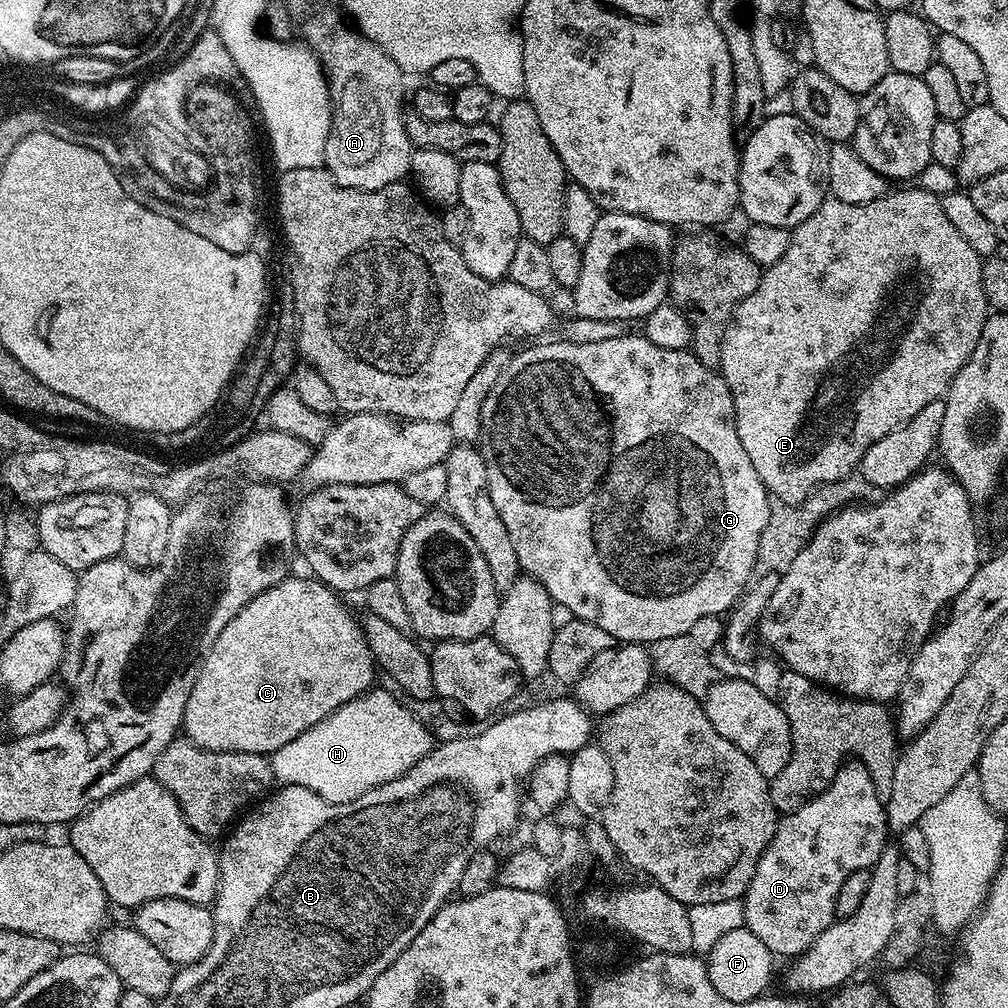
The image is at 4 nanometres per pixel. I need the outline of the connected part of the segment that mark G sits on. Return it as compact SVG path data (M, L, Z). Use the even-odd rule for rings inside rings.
M627 334L627 335L624 335L624 336L622 336L622 337L618 337L618 338L609 338L609 339L607 339L607 340L606 340L606 341L602 341L602 342L589 342L589 343L583 343L583 344L582 344L582 345L578 345L578 344L571 344L571 342L569 342L569 341L568 341L568 340L565 340L565 339L561 339L561 340L560 340L560 341L559 341L559 343L560 343L560 344L540 344L540 343L544 343L544 342L536 342L536 343L533 343L533 344L536 344L536 345L534 345L534 346L533 346L533 348L524 348L524 349L522 349L522 350L521 350L521 352L520 352L520 353L518 353L518 354L517 354L517 356L516 356L516 353L515 353L515 355L513 355L513 356L512 356L512 357L511 357L511 359L509 359L509 361L508 361L508 365L507 365L507 366L506 366L506 370L502 370L502 374L501 374L501 375L500 375L500 377L499 377L499 378L498 378L498 382L494 382L494 390L490 390L490 394L486 394L486 402L482 402L482 426L481 426L481 427L480 427L480 434L481 434L481 437L482 437L482 443L481 443L481 444L480 444L480 445L479 445L479 450L480 450L480 453L481 453L481 454L483 454L483 455L484 455L484 461L485 461L485 462L486 462L486 482L487 482L487 483L488 483L488 489L489 489L489 490L490 490L490 498L494 498L494 510L498 510L498 514L499 514L499 515L500 515L500 517L501 517L501 518L502 518L502 523L503 523L503 524L504 524L504 525L506 525L506 534L510 534L510 542L514 542L514 554L518 554L518 562L519 562L519 563L520 563L520 566L521 566L521 569L523 569L523 571L524 571L524 572L525 572L525 573L527 573L527 575L529 575L529 576L532 576L532 577L533 577L533 578L534 578L534 579L535 579L535 580L537 580L537 582L538 582L538 583L539 583L539 584L540 584L540 585L541 585L541 586L543 586L543 588L544 588L544 589L545 589L545 590L546 590L546 592L547 592L547 593L548 593L548 594L550 594L550 598L551 598L551 599L552 599L552 603L553 603L553 605L556 605L556 606L559 606L559 607L560 607L560 604L561 604L561 606L562 606L562 607L564 607L564 608L565 608L565 610L566 610L566 611L568 611L568 613L567 613L567 615L568 615L568 616L569 616L569 617L572 617L572 618L575 618L575 619L578 619L578 620L585 620L585 621L586 621L586 622L594 622L594 626L602 626L602 630L606 630L606 634L610 634L610 635L611 635L611 636L613 636L613 637L614 637L614 638L615 638L615 639L616 639L616 641L618 641L618 642L619 642L619 643L622 643L622 644L643 644L643 645L645 645L645 646L651 646L651 645L653 645L653 644L656 644L656 643L658 643L658 642L659 642L659 640L660 640L660 639L664 639L664 638L673 638L673 637L674 637L674 635L686 635L686 634L688 634L688 631L689 631L689 630L690 630L690 626L694 626L694 622L698 622L698 621L700 621L700 620L701 620L701 619L702 619L702 618L710 618L710 617L711 617L711 616L718 616L718 617L723 617L723 616L724 616L724 615L725 615L725 613L727 613L727 612L728 612L728 611L729 611L729 609L731 609L731 608L732 608L732 607L733 607L733 605L735 605L735 603L736 603L736 601L737 601L737 600L739 600L739 599L740 599L740 597L741 597L741 596L743 596L743 595L744 595L744 593L745 593L745 591L746 591L746 589L747 589L747 588L748 588L748 587L749 587L749 584L750 584L750 581L751 581L751 580L752 580L752 579L753 579L753 576L754 576L754 573L755 573L755 572L756 572L756 571L757 571L757 566L756 566L756 555L757 555L757 554L758 554L758 538L762 538L762 530L766 530L766 522L767 522L767 521L768 521L768 514L769 514L769 511L770 511L770 497L769 497L769 494L768 494L768 491L767 491L767 490L766 490L766 489L764 489L764 484L763 484L763 482L761 482L761 481L760 481L760 479L759 479L759 478L758 478L758 470L754 470L754 466L753 466L753 464L752 464L752 463L751 463L751 462L750 462L750 457L748 457L748 456L747 456L747 454L746 454L746 450L742 450L742 438L738 438L738 430L737 430L737 429L736 429L736 415L735 415L735 414L734 414L734 402L733 402L733 401L732 401L732 395L731 395L731 394L730 394L730 386L729 386L729 385L728 385L728 383L726 383L726 381L725 381L725 380L724 380L724 378L723 378L723 376L721 376L721 375L720 375L720 373L719 373L719 371L717 371L717 369L715 369L715 368L711 368L711 367L710 367L710 366L702 366L702 362L698 362L698 358L697 358L697 357L696 357L696 355L694 355L694 354L693 354L693 352L692 352L692 351L690 351L690 350L689 350L689 349L688 349L688 348L683 348L683 349L682 349L682 350L666 350L666 349L665 349L665 348L663 348L663 347L662 347L662 346L654 346L654 342L650 342L650 341L649 341L649 340L648 340L648 339L646 339L646 337L645 337L645 336L644 336L644 335L642 335L642 334L636 334L636 336L633 336L633 334Z

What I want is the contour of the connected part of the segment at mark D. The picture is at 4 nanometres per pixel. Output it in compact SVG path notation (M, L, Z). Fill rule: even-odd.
M848 762L837 767L836 776L827 790L779 817L774 838L766 846L762 858L758 858L754 878L750 878L750 886L742 897L744 927L769 947L773 957L801 956L812 945L814 938L818 938L818 934L822 934L822 930L837 919L836 899L838 890L842 890L842 882L846 882L846 878L858 870L871 869L889 840L884 800L867 767L860 762Z

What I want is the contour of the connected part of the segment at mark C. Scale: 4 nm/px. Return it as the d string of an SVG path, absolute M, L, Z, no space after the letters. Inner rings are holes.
M294 576L278 582L270 590L258 594L258 598L254 598L249 604L242 606L242 610L238 610L238 614L234 614L234 618L230 618L230 622L226 622L222 634L218 634L218 638L214 638L210 650L200 661L198 678L194 682L194 690L190 690L190 702L186 702L182 725L183 735L187 739L193 740L200 748L215 752L271 754L282 746L286 746L286 742L294 742L294 738L298 738L298 734L306 734L306 730L310 730L310 726L318 726L318 722L322 722L322 718L326 718L334 710L338 710L338 706L350 702L355 696L361 696L363 692L369 691L377 683L376 658L372 655L367 638L364 637L361 621L352 617L351 610L340 601L343 599L331 588L327 588L325 584L321 584L315 578L303 580L300 576Z

